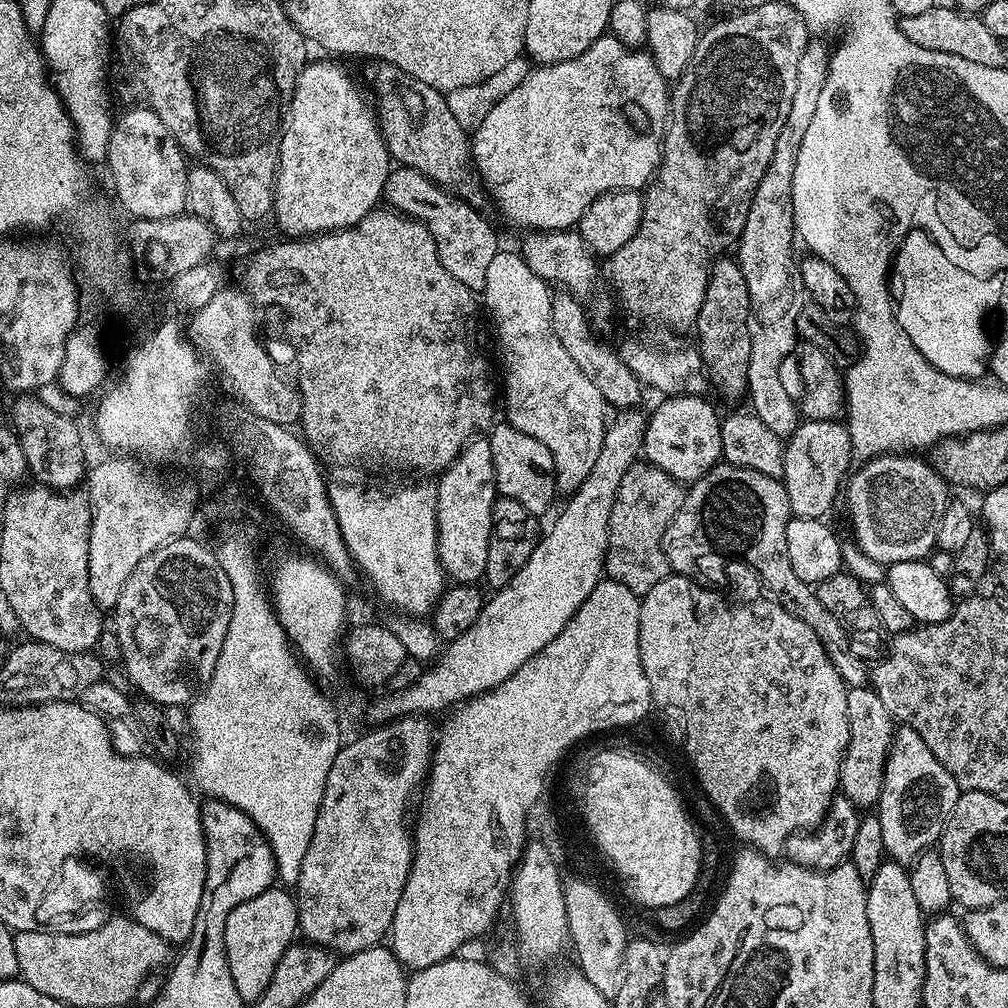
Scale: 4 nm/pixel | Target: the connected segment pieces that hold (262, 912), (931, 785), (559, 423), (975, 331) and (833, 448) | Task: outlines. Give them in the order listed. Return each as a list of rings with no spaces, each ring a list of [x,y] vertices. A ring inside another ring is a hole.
[[[280,886],[268,888],[258,894],[258,898],[250,898],[242,902],[242,906],[230,910],[226,918],[226,958],[230,962],[230,978],[234,978],[238,998],[242,998],[245,1005],[250,1006],[262,998],[262,990],[270,986],[278,958],[282,958],[297,939],[299,926],[296,897]]]
[[[897,727],[884,763],[884,785],[878,805],[887,859],[908,866],[927,848],[933,847],[944,833],[944,826],[961,791],[946,766],[930,754],[930,746],[918,738],[918,730]]]
[[[501,250],[494,254],[494,258],[490,262],[488,273],[486,274],[486,282],[482,289],[482,304],[488,307],[488,316],[492,319],[492,324],[496,327],[496,340],[500,343],[500,356],[504,359],[504,388],[502,384],[502,412],[505,412],[507,423],[513,428],[530,434],[530,438],[538,438],[538,442],[542,442],[542,446],[546,446],[550,450],[550,454],[554,458],[554,466],[556,467],[556,487],[561,493],[571,494],[580,487],[580,483],[590,474],[590,470],[594,470],[594,462],[598,462],[598,454],[604,445],[604,429],[606,420],[604,421],[604,411],[606,405],[602,394],[598,394],[598,386],[594,386],[594,382],[590,382],[590,378],[586,378],[586,374],[582,374],[582,370],[578,370],[578,365],[572,361],[570,354],[566,354],[562,342],[558,342],[558,337],[554,335],[554,330],[550,326],[550,306],[554,295],[553,289],[548,281],[538,278],[538,274],[534,274],[534,270],[530,270],[530,266],[524,261],[519,251]]]
[[[902,250],[902,254],[896,254],[894,267],[902,270],[902,276],[906,278],[906,294],[896,296],[894,300],[896,317],[906,338],[910,338],[910,342],[914,342],[914,346],[922,354],[922,358],[926,358],[926,362],[930,362],[938,371],[947,376],[959,376],[962,380],[983,377],[990,368],[990,366],[982,366],[982,362],[978,362],[985,358],[984,354],[980,354],[982,338],[978,338],[978,336],[982,336],[982,327],[978,328],[978,326],[986,323],[978,322],[978,290],[982,290],[982,282],[985,277],[951,262],[950,266],[942,266],[942,268],[926,268],[924,254],[918,258],[918,254],[912,254],[906,250]]]
[[[810,419],[800,422],[796,432],[784,444],[782,483],[788,495],[792,516],[824,520],[827,512],[836,504],[836,495],[839,492],[841,495],[842,485],[850,472],[848,463],[853,463],[853,460],[852,436],[848,432],[847,423]]]

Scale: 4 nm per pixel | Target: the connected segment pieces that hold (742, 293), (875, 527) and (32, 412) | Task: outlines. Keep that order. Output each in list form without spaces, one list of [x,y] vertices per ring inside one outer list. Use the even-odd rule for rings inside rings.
[[[720,258],[713,263],[708,270],[708,285],[706,294],[700,303],[700,309],[694,321],[694,333],[700,339],[698,351],[700,357],[704,359],[704,366],[708,374],[711,387],[717,388],[728,400],[736,400],[747,393],[747,371],[750,363],[750,335],[747,326],[747,308],[750,301],[747,297],[746,280],[743,278],[742,270],[737,261],[730,258]]]
[[[919,455],[875,457],[860,466],[857,472],[855,469],[846,484],[848,512],[852,515],[856,544],[882,566],[924,560],[936,548],[938,521],[948,505],[950,488],[927,459],[919,460],[916,456]]]
[[[20,394],[15,397],[12,404],[11,427],[15,428],[16,435],[20,437],[22,454],[26,454],[28,471],[34,477],[37,476],[39,483],[45,488],[53,490],[72,490],[76,483],[83,481],[86,476],[84,468],[84,440],[80,437],[80,428],[75,424],[71,415],[55,413],[54,410],[44,404],[36,394]]]

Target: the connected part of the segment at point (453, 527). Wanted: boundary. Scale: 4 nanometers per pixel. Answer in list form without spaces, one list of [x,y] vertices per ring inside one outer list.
[[[473,438],[464,445],[462,451],[454,458],[452,465],[439,473],[438,480],[440,484],[435,485],[436,489],[436,545],[438,546],[438,558],[440,564],[444,567],[445,577],[451,578],[456,584],[471,584],[477,583],[483,577],[486,570],[486,550],[490,546],[490,530],[492,529],[492,503],[498,498],[496,490],[496,475],[494,474],[494,458],[490,454],[490,442],[487,438]]]

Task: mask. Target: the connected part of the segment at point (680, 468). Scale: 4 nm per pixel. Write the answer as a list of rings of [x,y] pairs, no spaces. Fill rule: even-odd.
[[[670,396],[661,401],[644,426],[643,459],[677,482],[698,481],[721,463],[721,417],[716,416],[708,398],[701,396]]]

